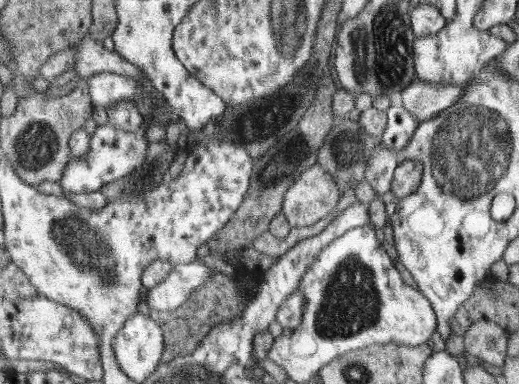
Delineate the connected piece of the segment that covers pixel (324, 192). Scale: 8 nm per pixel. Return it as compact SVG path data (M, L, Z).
M317 163L293 182L287 191L282 212L290 227L312 226L335 211L342 195L333 174Z

